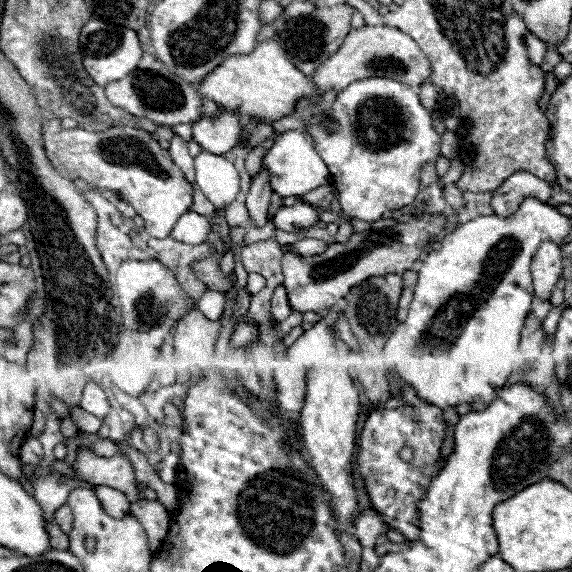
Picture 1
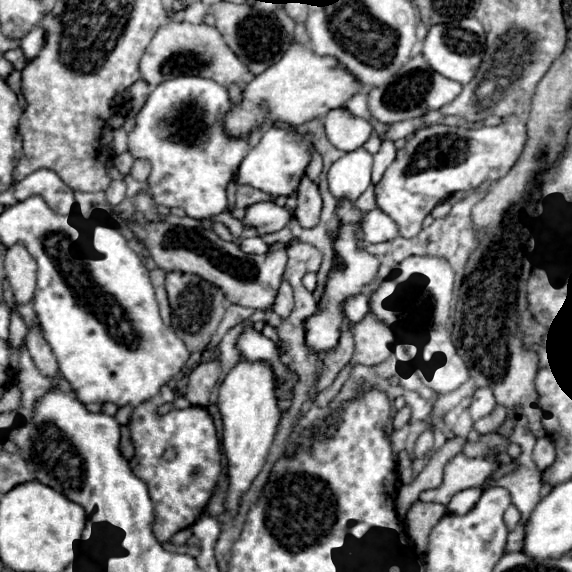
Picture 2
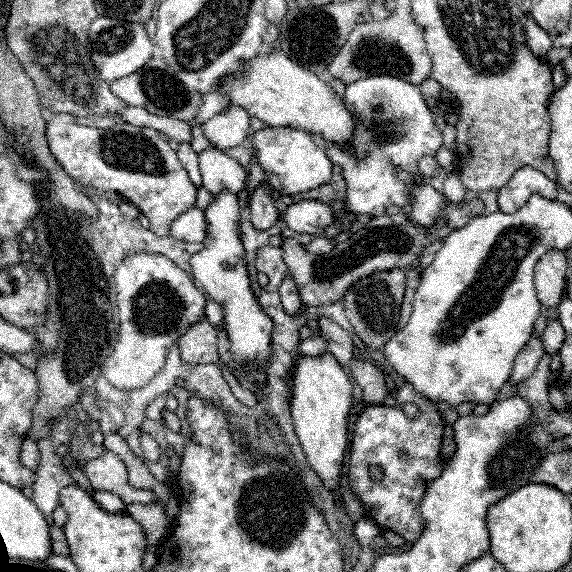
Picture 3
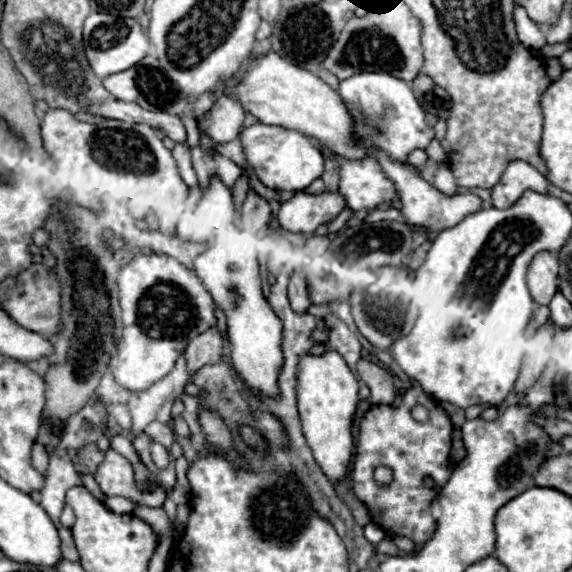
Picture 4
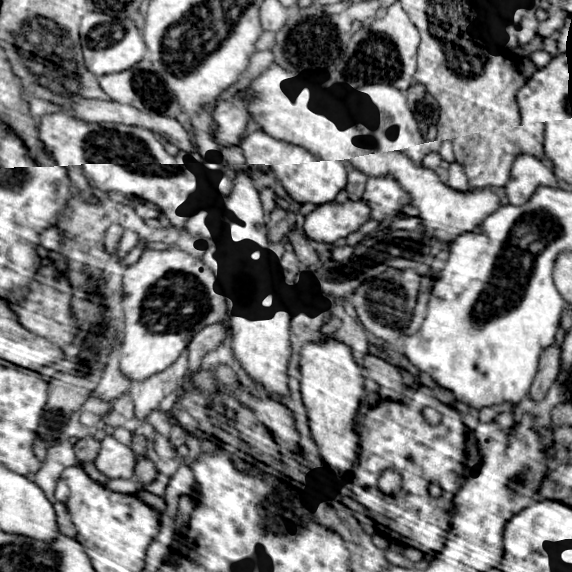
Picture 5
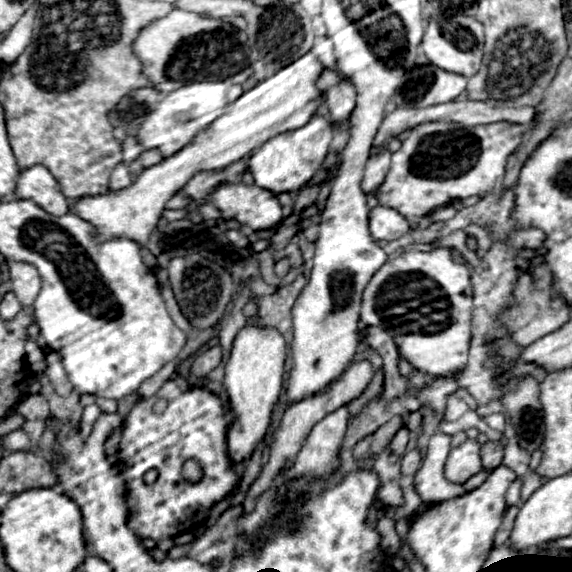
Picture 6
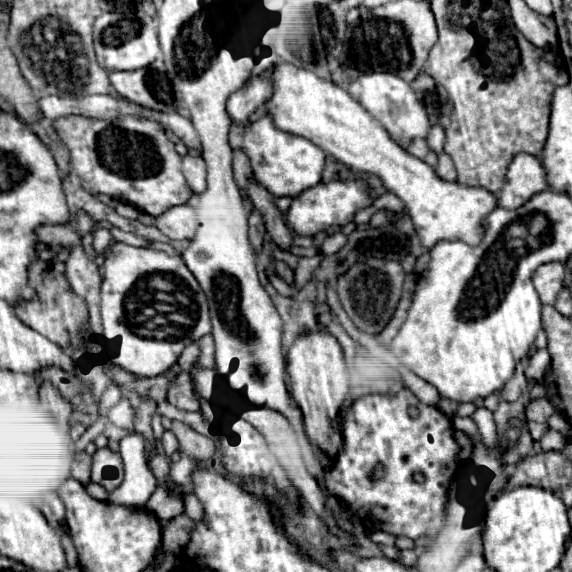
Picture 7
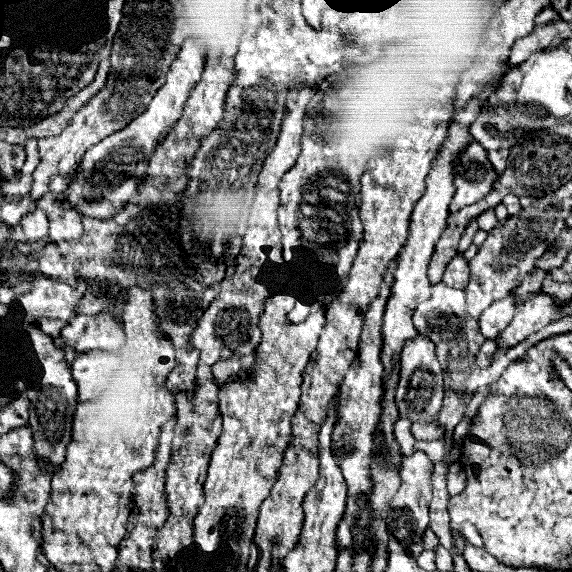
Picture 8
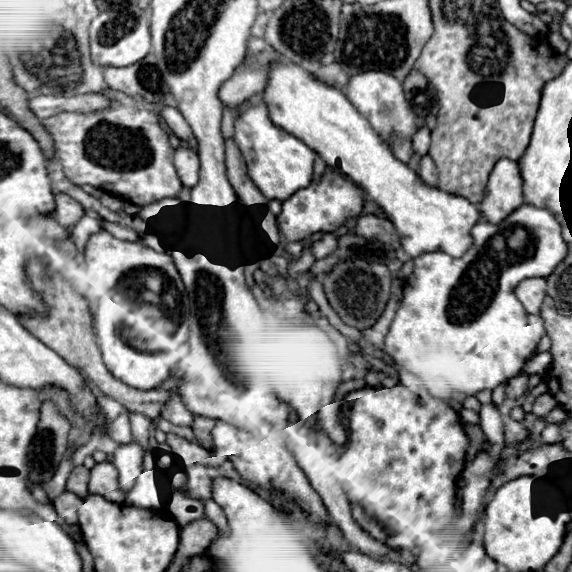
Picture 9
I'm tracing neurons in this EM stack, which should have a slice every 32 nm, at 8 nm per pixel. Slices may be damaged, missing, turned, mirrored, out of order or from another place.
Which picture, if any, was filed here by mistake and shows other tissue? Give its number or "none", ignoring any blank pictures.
8

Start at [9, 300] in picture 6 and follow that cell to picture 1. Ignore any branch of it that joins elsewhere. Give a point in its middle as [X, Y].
[571, 328]

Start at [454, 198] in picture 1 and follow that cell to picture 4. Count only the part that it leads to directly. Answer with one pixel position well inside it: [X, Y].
[445, 181]

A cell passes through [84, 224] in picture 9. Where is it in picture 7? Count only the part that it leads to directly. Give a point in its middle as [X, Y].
[103, 238]

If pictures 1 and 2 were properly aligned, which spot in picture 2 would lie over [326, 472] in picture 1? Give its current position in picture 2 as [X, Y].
[250, 472]

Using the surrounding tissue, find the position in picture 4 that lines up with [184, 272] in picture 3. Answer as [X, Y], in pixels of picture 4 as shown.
[191, 275]

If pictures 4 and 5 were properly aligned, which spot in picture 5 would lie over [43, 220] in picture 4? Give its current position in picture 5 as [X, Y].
[48, 220]

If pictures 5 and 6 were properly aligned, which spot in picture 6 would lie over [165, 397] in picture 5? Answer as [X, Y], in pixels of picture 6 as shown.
[417, 400]

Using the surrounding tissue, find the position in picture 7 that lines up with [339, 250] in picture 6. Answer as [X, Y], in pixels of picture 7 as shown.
[227, 254]

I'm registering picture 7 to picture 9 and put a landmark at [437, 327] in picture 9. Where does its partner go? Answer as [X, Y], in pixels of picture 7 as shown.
[448, 324]

